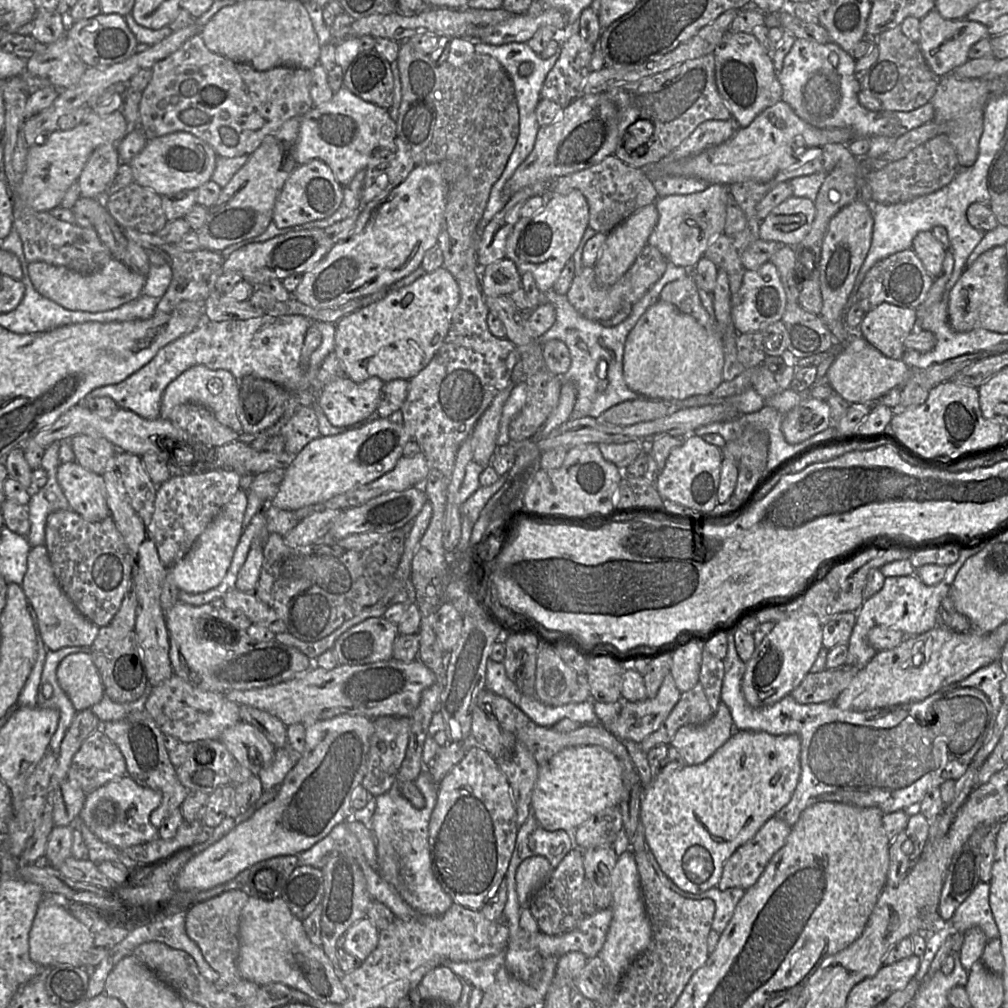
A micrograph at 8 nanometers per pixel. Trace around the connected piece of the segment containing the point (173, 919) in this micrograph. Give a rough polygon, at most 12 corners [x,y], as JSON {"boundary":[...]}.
{"boundary":[[187,909],[130,928],[89,971],[85,998],[103,993],[106,978],[139,945],[162,942],[187,952],[212,983],[219,974],[185,930]]}

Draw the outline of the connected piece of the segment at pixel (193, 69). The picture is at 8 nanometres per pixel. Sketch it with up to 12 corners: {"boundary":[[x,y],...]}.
{"boundary":[[195,34],[153,65],[147,140],[250,155],[314,106],[310,70],[257,71]]}

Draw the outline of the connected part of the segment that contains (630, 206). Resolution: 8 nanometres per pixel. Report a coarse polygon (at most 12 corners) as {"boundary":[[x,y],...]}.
{"boundary":[[609,155],[557,178],[580,190],[589,226],[607,234],[659,197],[642,169]]}

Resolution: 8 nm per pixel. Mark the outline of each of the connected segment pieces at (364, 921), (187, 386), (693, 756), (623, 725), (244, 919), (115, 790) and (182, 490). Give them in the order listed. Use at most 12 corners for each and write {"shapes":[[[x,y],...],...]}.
{"shapes":[[[369,918],[347,929],[342,948],[364,961],[379,932]],[[192,366],[164,390],[159,417],[177,405],[208,408],[240,435],[238,380]],[[721,701],[707,722],[680,727],[669,745],[686,765],[706,762],[735,731]],[[668,673],[654,698],[623,701],[607,728],[640,744],[681,697]],[[249,897],[239,975],[321,1002],[348,994],[281,897]],[[125,774],[88,793],[78,821],[123,851],[159,837],[161,791]],[[231,469],[173,475],[150,524],[171,567],[241,488]]]}

